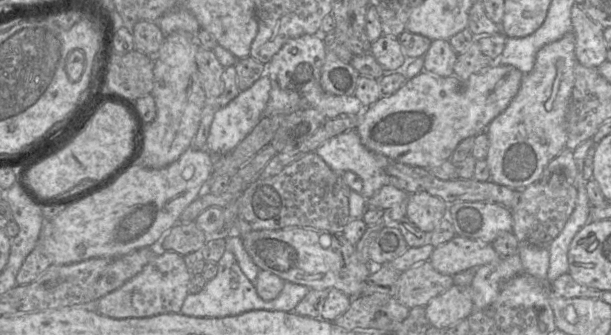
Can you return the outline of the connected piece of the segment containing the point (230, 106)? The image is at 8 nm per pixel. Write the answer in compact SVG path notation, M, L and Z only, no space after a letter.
M263 75L251 87L240 91L225 107L217 108L206 141L206 149L212 155L224 155L231 152L260 122L270 97L271 82Z

